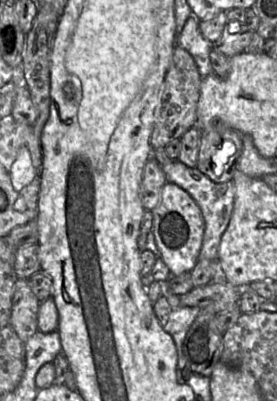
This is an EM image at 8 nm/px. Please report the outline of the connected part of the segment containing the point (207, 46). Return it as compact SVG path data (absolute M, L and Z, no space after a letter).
M190 16L184 25L181 34L177 37L177 45L188 51L194 58L202 77L214 73L210 52L214 47L199 30L199 21L195 16Z

